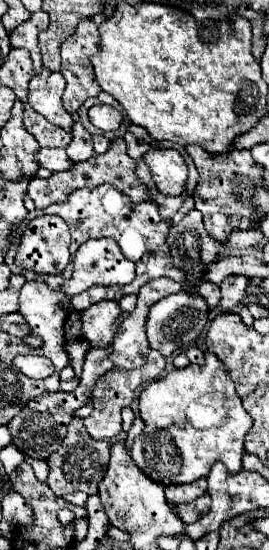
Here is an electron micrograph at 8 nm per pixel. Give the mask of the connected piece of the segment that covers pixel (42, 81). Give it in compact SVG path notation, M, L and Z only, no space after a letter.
M43 69L41 75L29 81L29 95L27 95L29 107L41 113L45 119L49 119L53 125L65 129L67 133L73 133L73 119L69 113L65 113L61 99L63 89L65 89L63 75Z

